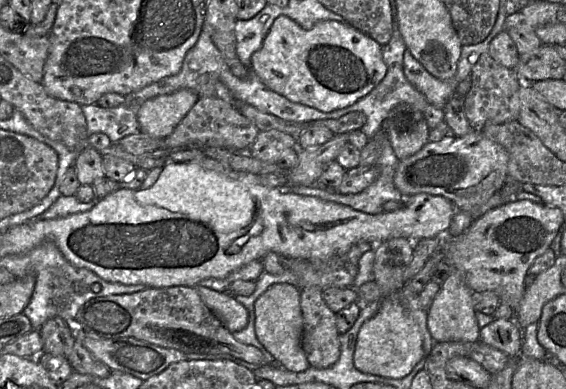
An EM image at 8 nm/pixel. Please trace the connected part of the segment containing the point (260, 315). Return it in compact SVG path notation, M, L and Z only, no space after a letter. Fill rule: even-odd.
M289 283L273 284L257 298L254 304L257 339L274 357L278 365L294 372L305 371L310 367L301 345L303 316L300 289L299 286Z

